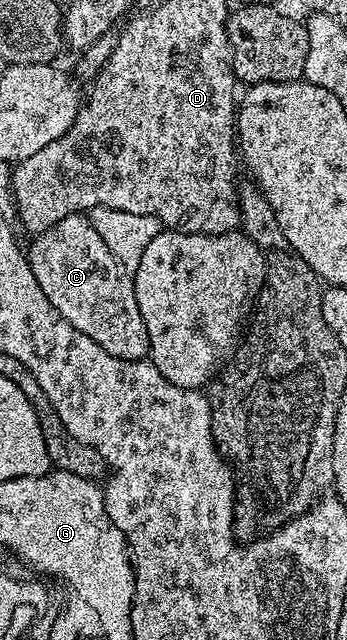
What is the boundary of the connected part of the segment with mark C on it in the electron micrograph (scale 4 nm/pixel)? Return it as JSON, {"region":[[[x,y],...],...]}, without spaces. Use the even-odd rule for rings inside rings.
{"region":[[[86,214],[66,215],[61,221],[30,240],[27,260],[41,285],[41,293],[49,297],[53,309],[81,329],[85,337],[93,337],[105,353],[122,359],[142,359],[149,351],[149,337],[141,309],[135,296],[135,281],[109,253],[109,245],[101,241],[101,233],[93,229]]]}

